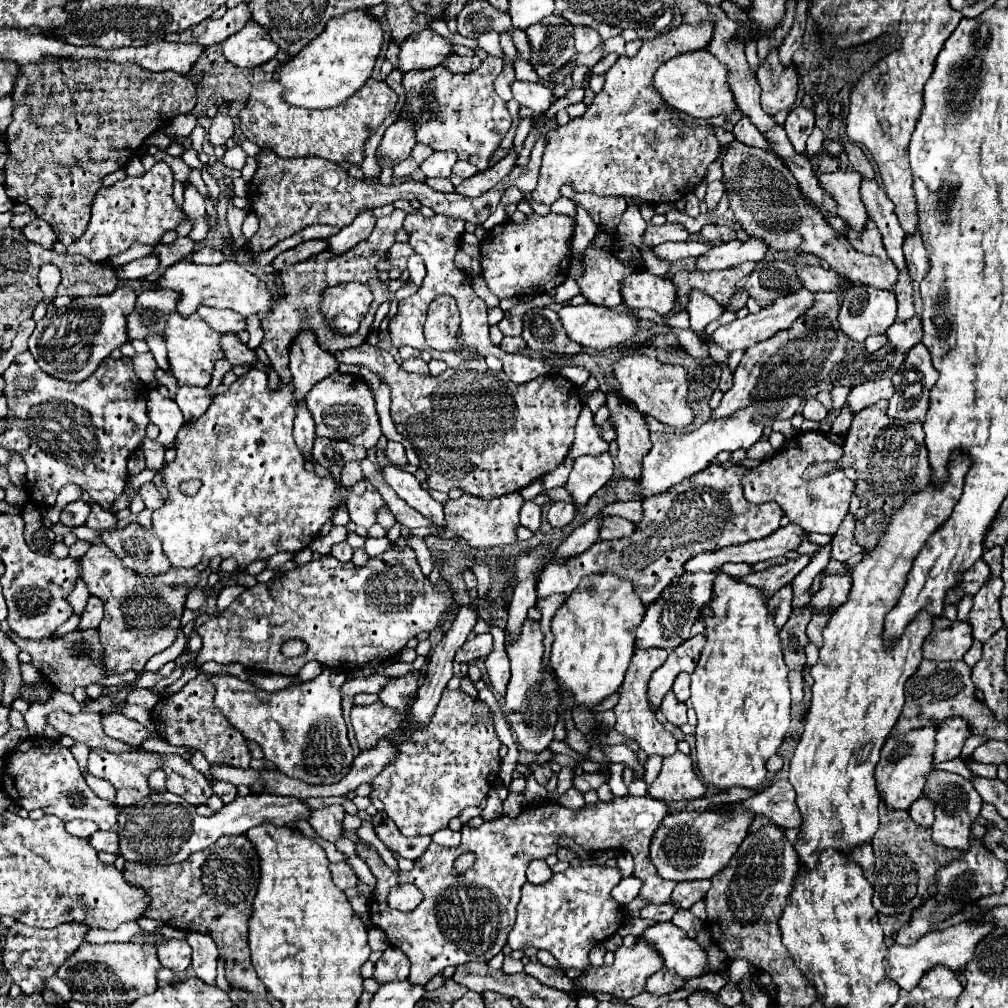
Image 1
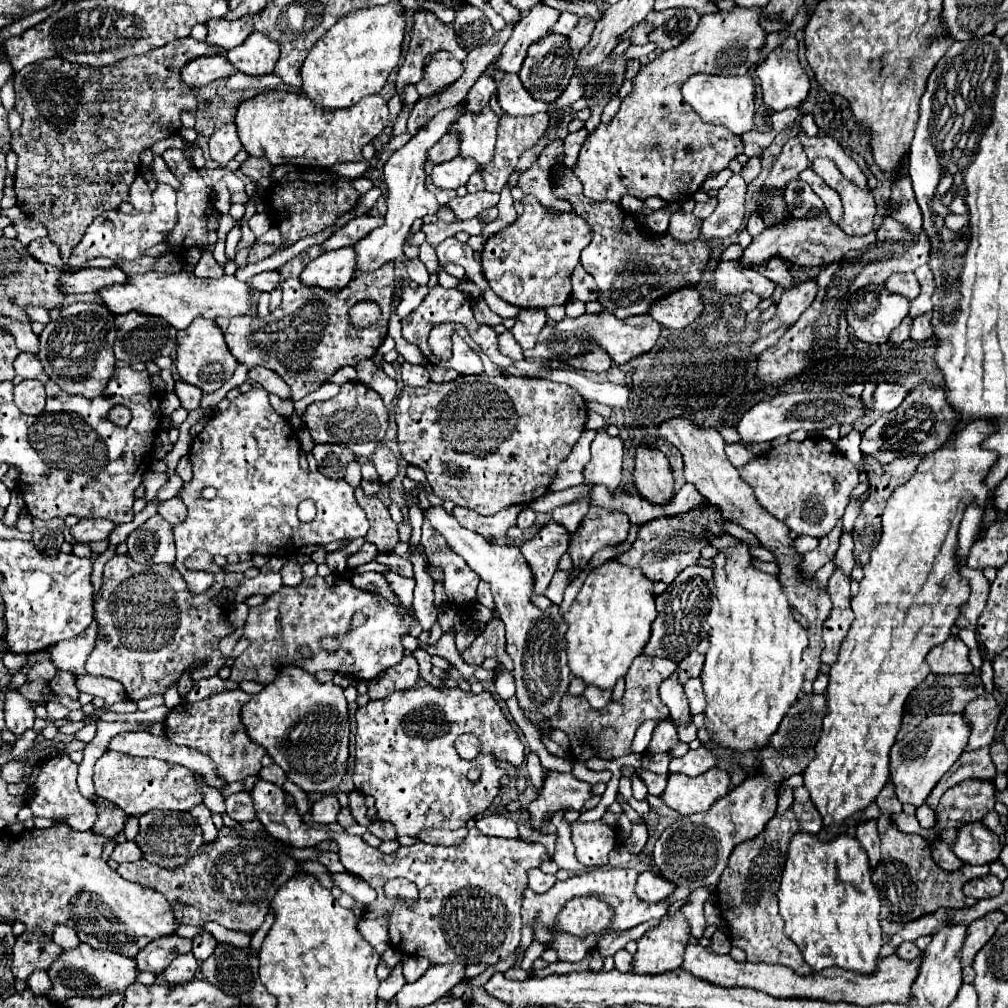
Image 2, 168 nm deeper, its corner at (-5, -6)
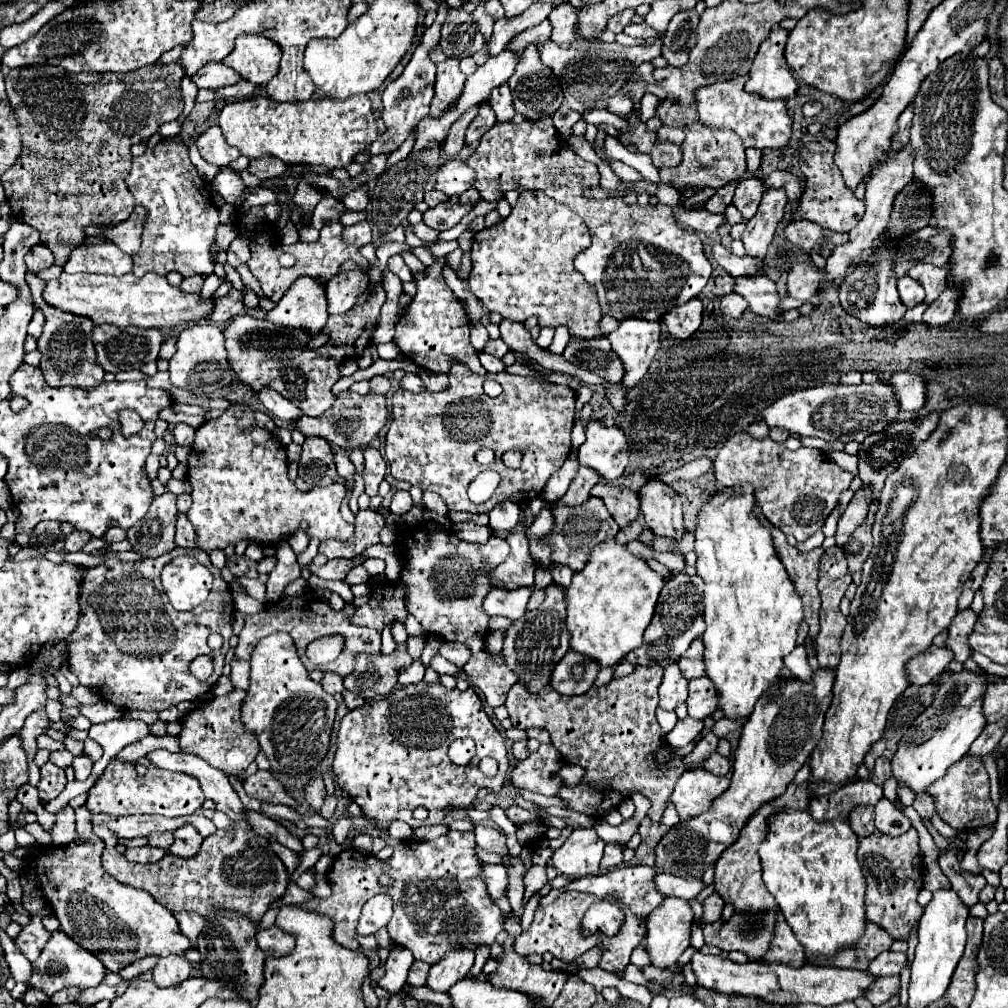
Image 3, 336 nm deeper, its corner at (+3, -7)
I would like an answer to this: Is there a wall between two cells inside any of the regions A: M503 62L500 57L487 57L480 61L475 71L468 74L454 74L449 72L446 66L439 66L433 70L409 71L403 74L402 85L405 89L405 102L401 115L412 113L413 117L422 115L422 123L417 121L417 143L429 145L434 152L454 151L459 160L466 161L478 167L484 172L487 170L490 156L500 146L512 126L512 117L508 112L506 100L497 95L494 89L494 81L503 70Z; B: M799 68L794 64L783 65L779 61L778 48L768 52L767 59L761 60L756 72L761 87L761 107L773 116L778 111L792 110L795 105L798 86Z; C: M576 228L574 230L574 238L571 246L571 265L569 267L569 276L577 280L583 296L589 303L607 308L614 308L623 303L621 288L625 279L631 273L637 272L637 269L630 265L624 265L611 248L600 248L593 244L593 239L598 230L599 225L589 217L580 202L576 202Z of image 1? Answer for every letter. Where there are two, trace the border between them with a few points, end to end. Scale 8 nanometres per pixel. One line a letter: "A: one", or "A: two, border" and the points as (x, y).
A: one
B: one
C: two, border (591, 243), (582, 253), (584, 271), (576, 279)

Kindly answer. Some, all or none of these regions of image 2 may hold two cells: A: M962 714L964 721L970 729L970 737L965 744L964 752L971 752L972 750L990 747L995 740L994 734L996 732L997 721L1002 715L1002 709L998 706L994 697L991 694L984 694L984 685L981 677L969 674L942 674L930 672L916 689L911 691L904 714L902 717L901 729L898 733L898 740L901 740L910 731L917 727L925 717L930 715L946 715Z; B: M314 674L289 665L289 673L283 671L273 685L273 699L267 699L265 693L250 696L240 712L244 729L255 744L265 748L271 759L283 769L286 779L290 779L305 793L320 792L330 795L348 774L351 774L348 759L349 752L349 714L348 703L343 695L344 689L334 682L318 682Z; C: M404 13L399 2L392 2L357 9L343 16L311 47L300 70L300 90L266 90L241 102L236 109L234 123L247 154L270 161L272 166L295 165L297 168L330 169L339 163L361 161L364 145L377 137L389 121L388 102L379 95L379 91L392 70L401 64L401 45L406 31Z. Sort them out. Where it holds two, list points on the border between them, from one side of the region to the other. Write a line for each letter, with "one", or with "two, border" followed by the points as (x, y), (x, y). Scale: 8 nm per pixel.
A: two, border (983, 694), (976, 696), (964, 708), (962, 713)
B: one
C: two, border (299, 91), (316, 105), (331, 109), (348, 107), (367, 94), (378, 94)

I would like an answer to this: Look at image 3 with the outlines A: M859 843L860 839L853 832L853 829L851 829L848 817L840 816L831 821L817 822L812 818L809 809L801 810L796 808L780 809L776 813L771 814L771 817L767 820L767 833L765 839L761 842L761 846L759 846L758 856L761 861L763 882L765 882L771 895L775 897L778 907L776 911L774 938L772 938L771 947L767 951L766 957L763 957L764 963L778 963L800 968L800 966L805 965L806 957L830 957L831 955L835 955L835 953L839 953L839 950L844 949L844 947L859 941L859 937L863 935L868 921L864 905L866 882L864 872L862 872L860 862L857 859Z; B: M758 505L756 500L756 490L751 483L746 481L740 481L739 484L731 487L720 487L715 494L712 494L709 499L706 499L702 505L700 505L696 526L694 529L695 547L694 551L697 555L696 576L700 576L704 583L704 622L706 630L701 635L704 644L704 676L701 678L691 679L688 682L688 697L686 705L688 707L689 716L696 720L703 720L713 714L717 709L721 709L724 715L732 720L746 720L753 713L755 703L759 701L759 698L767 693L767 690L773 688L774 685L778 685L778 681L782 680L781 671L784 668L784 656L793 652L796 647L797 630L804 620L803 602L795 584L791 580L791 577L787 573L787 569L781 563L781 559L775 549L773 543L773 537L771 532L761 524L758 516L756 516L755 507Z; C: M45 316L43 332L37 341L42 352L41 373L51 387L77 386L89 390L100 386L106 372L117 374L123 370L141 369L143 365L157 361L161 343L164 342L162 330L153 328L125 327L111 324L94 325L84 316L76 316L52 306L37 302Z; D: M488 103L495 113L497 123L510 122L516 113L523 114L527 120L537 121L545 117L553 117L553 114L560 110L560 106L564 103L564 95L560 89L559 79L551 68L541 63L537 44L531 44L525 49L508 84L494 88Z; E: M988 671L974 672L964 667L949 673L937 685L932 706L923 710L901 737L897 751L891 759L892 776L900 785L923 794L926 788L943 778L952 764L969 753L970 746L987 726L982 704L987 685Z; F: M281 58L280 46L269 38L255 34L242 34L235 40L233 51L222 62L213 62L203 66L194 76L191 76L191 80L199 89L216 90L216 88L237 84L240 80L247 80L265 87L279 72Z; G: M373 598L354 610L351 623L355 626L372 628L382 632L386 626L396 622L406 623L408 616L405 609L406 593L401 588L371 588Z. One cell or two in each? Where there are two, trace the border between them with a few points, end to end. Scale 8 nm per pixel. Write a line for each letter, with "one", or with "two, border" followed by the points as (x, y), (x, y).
A: two, border (777, 910), (784, 917), (806, 956)
B: two, border (704, 675), (709, 678), (718, 693), (719, 708)
C: two, border (94, 325), (91, 331), (91, 341), (94, 346), (96, 361), (105, 372)
D: two, border (508, 84), (513, 107), (516, 112)
E: one
F: two, border (221, 62), (231, 67), (242, 79)
G: one

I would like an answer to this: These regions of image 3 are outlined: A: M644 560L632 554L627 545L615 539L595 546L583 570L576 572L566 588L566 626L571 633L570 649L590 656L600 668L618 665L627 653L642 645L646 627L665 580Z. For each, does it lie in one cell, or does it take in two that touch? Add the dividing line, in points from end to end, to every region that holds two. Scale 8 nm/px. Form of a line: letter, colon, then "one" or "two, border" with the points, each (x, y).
A: one

